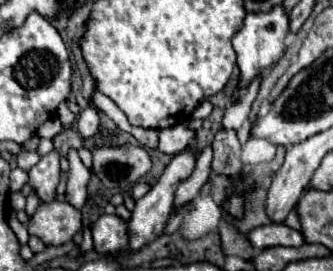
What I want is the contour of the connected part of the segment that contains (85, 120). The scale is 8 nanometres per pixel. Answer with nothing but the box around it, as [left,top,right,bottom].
[78,108,100,140]

